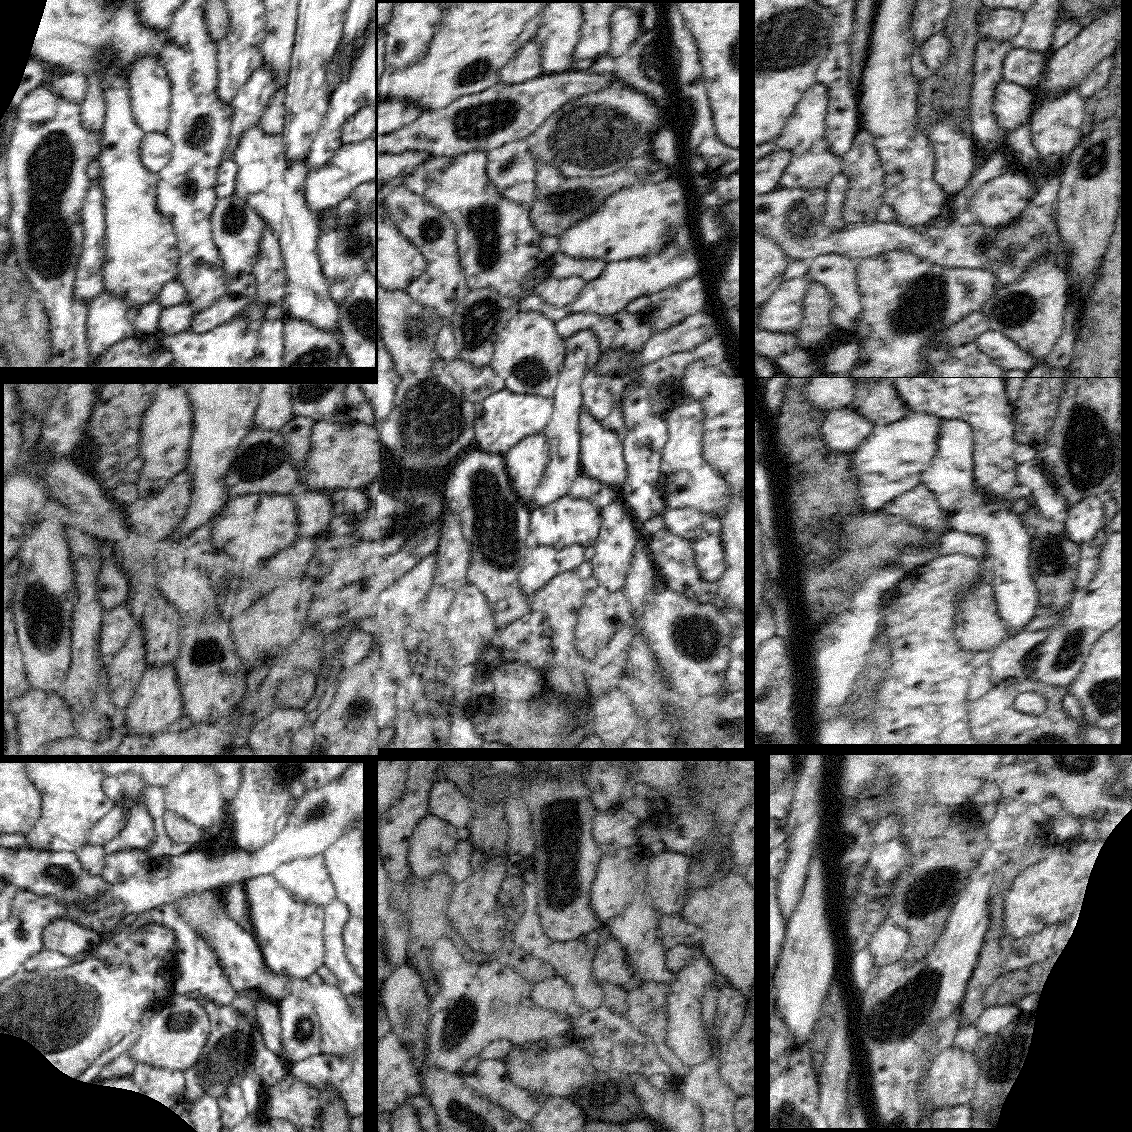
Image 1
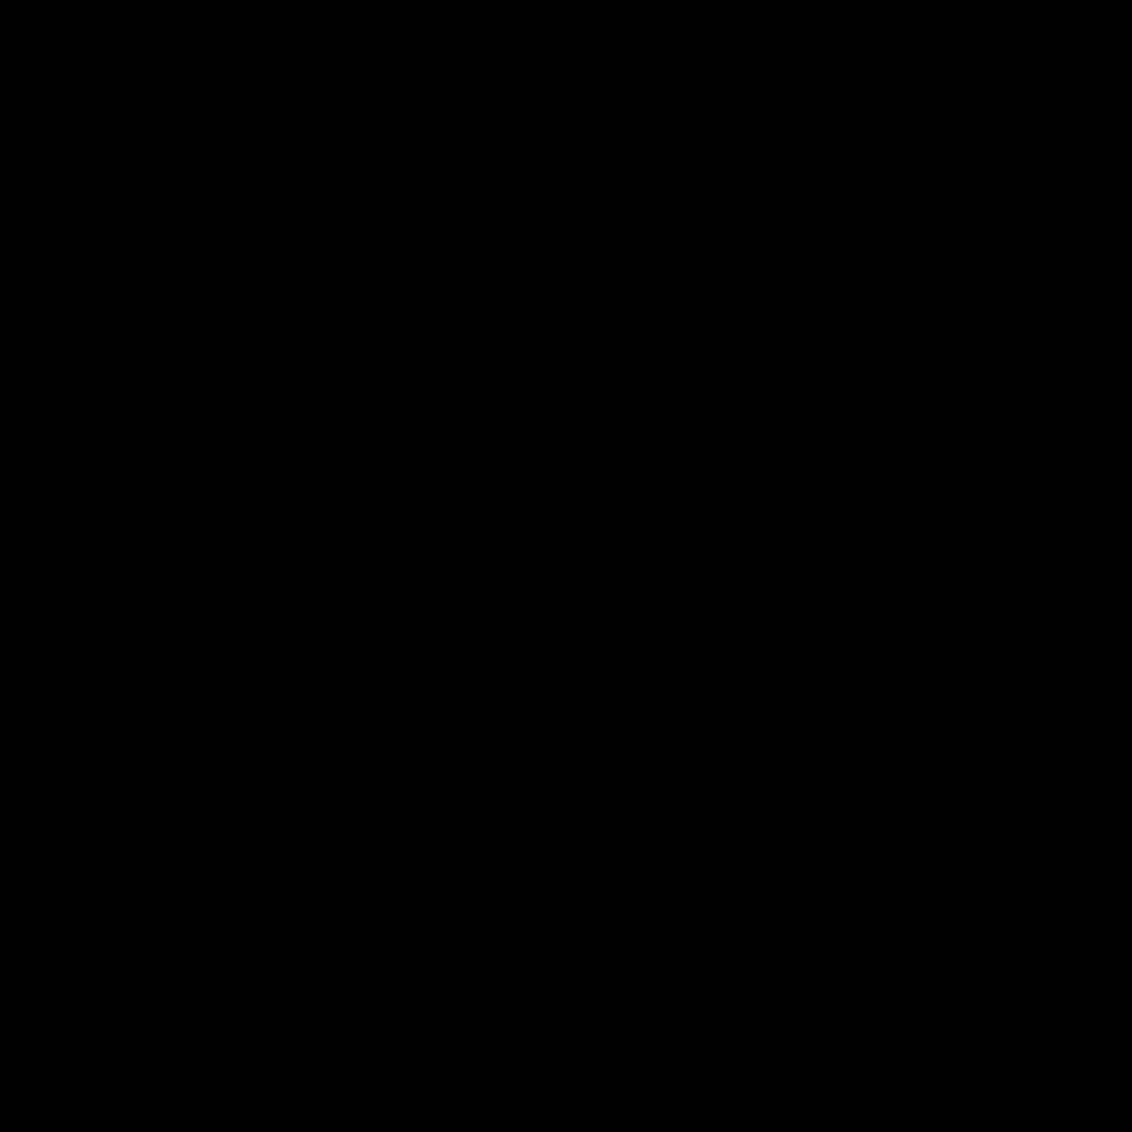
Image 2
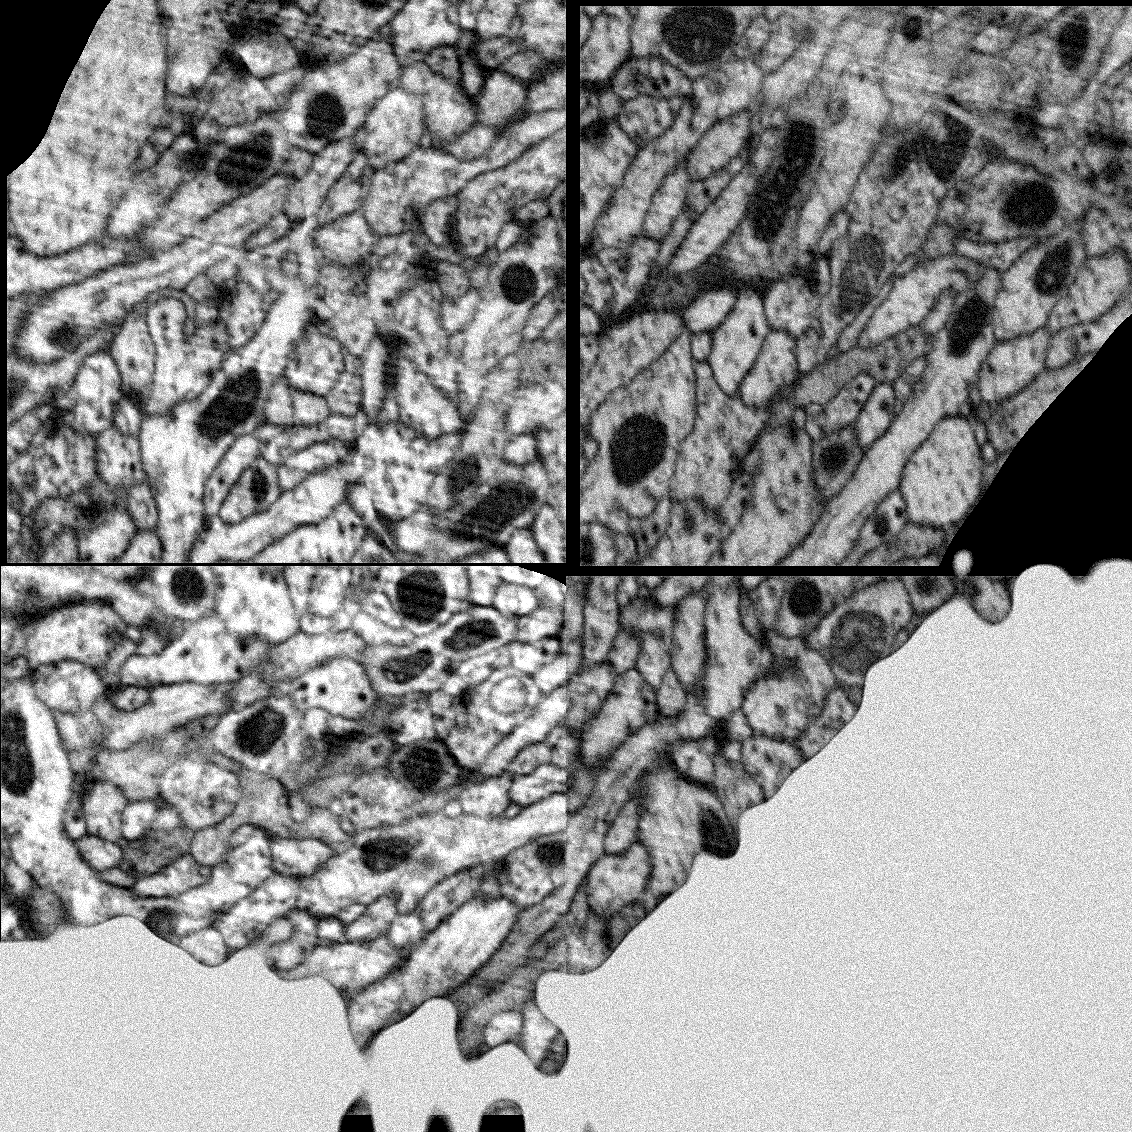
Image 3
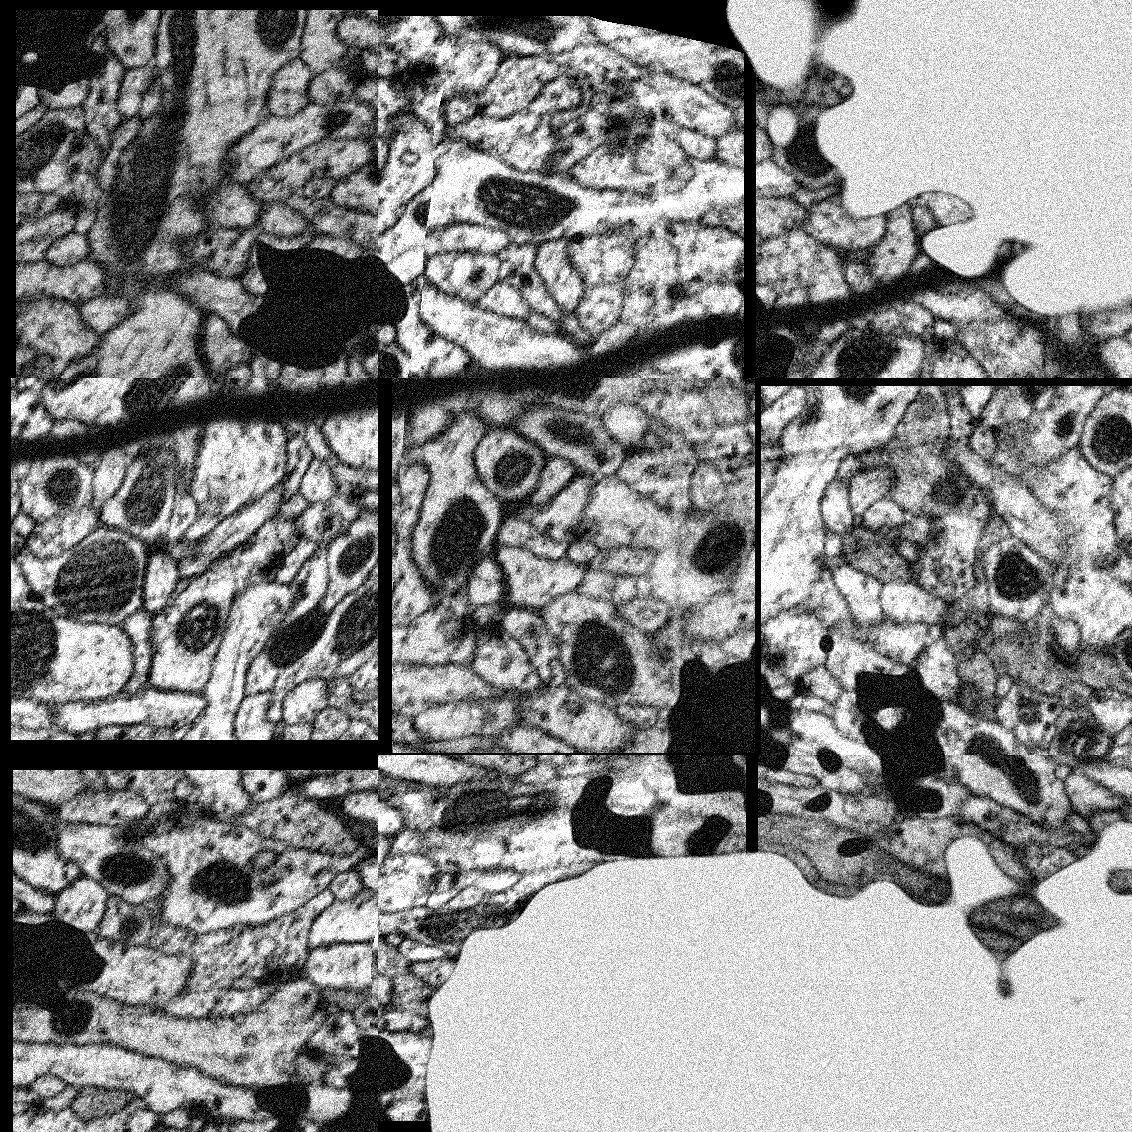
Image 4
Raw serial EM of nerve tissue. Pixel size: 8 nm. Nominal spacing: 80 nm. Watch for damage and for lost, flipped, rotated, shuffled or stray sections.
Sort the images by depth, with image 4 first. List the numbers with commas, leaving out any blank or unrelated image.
4, 3, 1

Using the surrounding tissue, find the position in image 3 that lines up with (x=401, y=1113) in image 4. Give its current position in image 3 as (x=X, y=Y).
(x=983, y=426)

